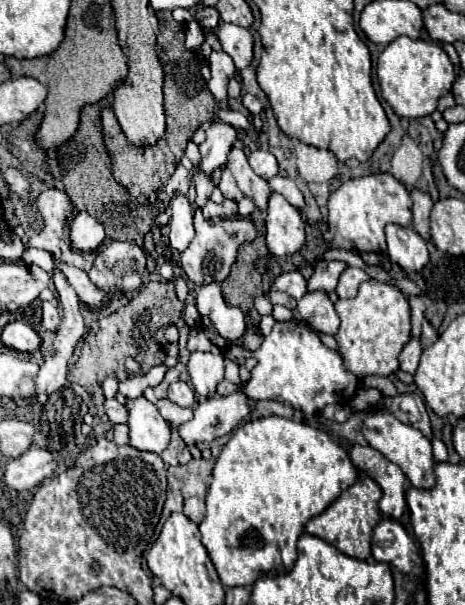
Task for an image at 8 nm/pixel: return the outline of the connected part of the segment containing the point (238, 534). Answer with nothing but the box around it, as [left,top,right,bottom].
[199,417,357,587]

